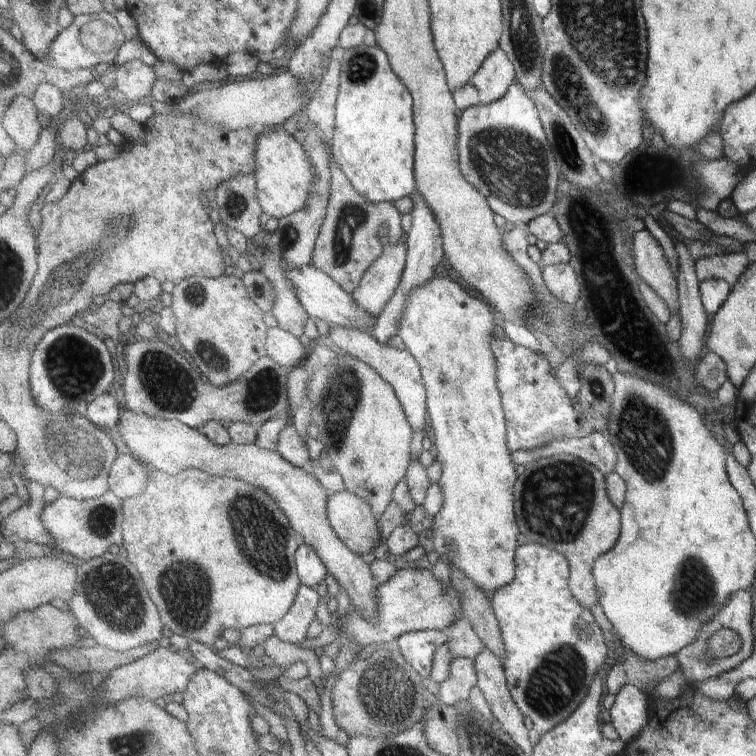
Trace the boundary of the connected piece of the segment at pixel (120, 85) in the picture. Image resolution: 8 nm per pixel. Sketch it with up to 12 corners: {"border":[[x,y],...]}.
{"border":[[133,59],[114,69],[117,88],[132,102],[153,98],[158,79]]}

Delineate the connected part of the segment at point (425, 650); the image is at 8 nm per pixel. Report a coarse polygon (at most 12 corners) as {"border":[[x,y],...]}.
{"border":[[447,632],[405,633],[395,644],[423,678]]}

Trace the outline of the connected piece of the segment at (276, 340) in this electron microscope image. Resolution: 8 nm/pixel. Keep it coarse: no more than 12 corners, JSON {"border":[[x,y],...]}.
{"border":[[271,327],[268,356],[285,368],[307,361],[305,341]]}

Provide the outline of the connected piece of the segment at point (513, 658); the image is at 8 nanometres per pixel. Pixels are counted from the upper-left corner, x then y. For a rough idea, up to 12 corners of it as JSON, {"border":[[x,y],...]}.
{"border":[[524,544],[492,607],[539,735],[590,694],[610,644],[570,564]]}

